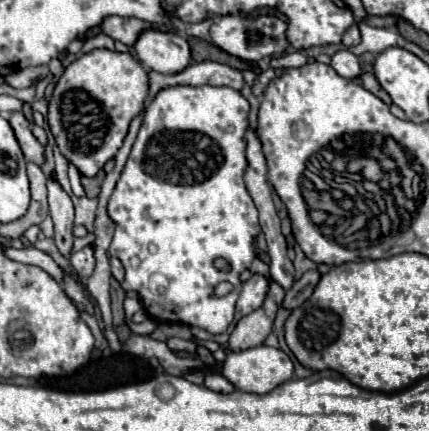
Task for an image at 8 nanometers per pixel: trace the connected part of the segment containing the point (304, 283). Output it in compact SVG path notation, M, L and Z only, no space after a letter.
M314 269L314 271L306 271L288 291L286 291L286 297L284 297L284 307L286 309L294 309L294 307L300 307L314 291L316 283L320 279L320 273Z

